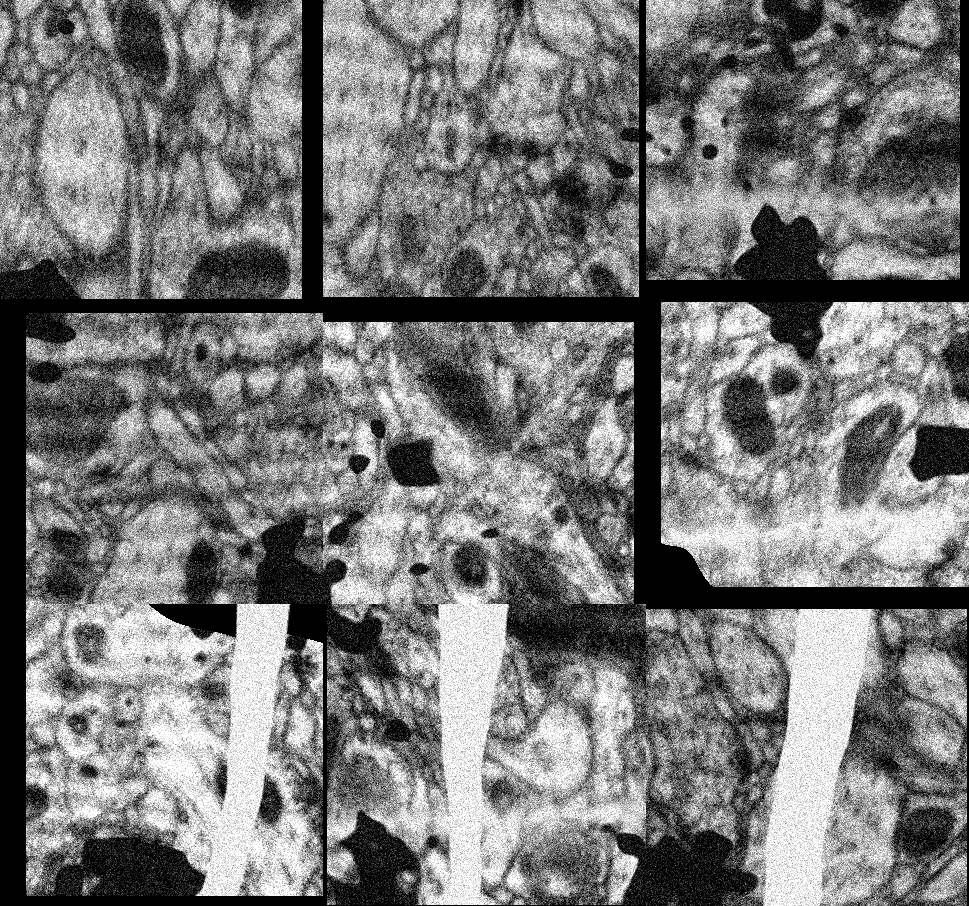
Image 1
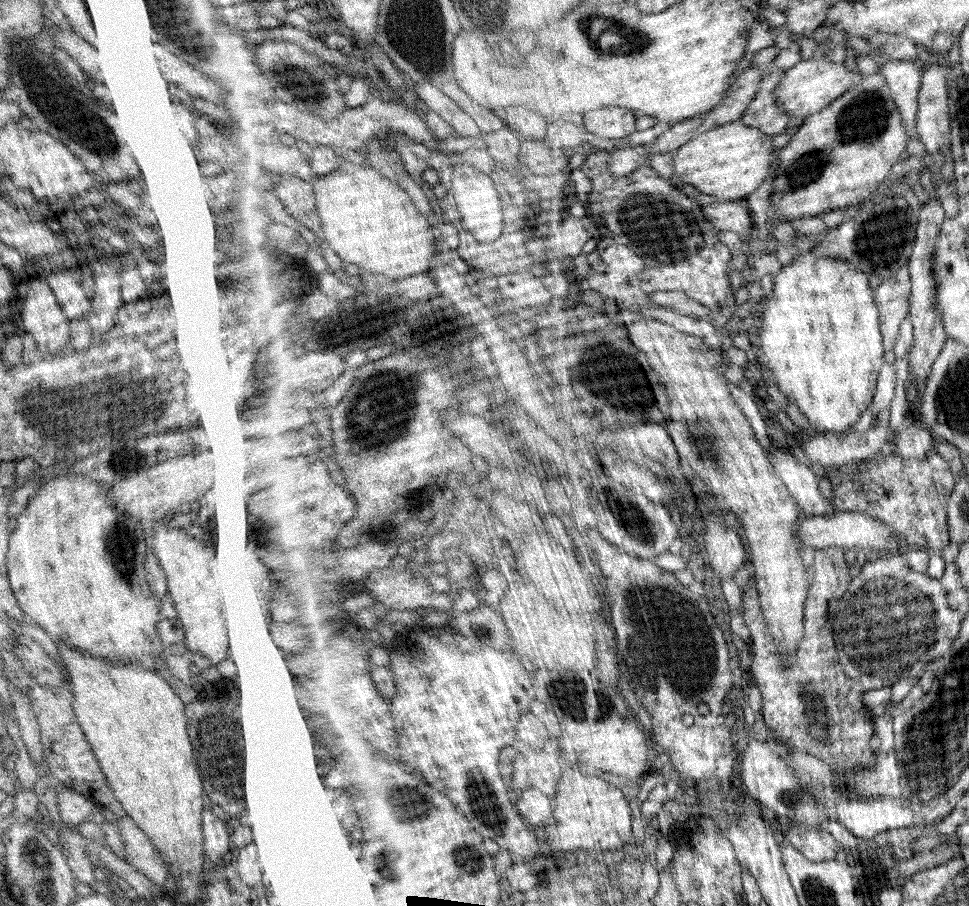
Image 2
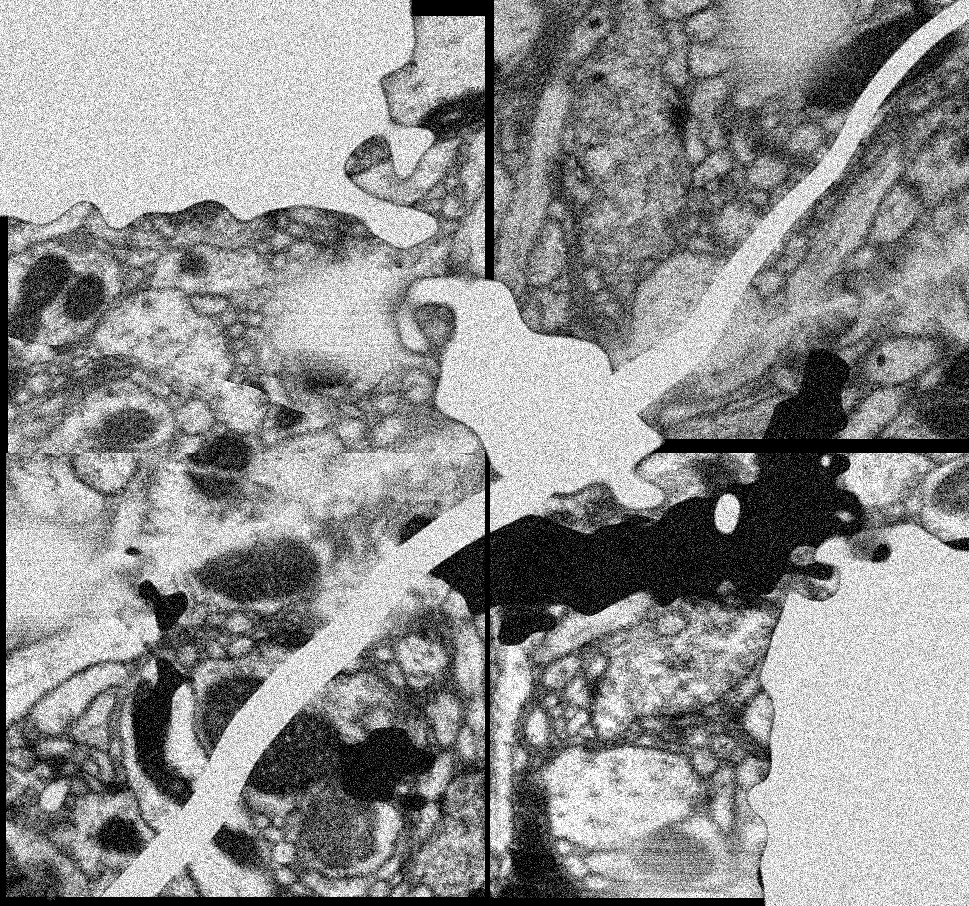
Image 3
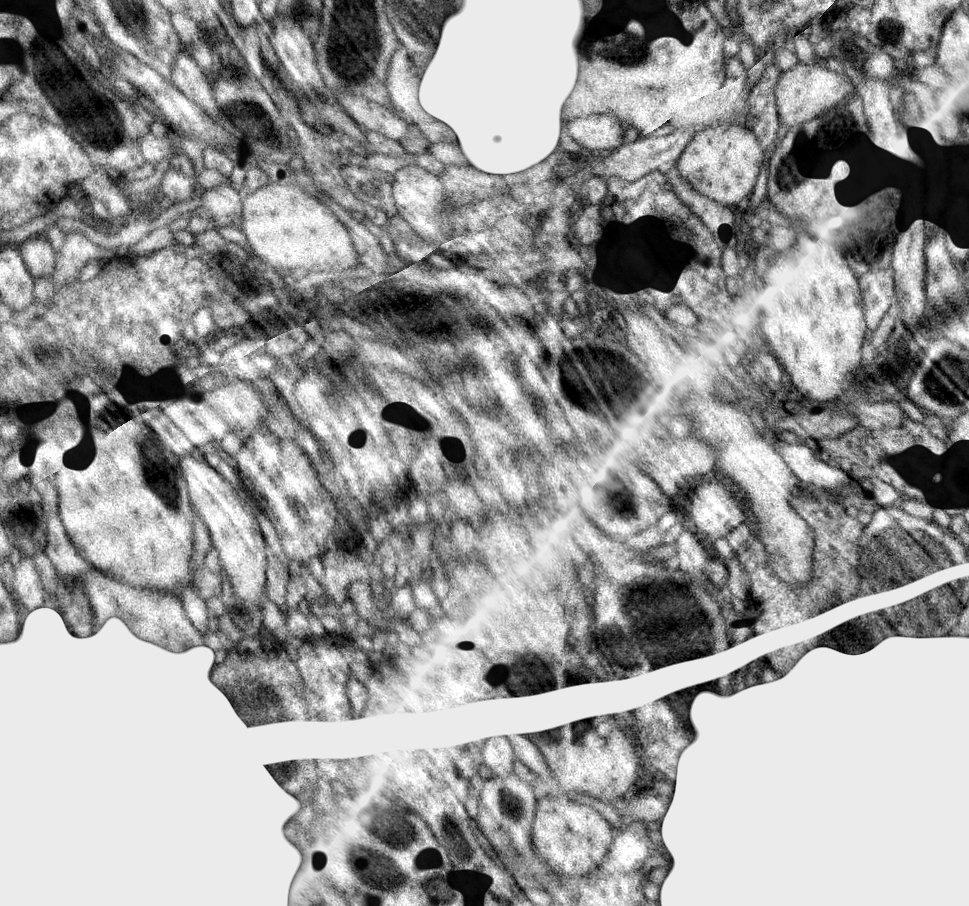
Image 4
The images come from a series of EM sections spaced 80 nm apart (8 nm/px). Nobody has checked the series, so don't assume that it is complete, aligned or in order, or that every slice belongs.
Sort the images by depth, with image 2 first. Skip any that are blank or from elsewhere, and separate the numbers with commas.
2, 4, 3, 1

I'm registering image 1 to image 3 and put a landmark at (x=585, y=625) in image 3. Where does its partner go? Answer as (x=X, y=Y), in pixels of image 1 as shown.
(x=591, y=488)

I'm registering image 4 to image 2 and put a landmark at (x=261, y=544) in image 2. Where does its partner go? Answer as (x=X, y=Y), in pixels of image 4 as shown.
(x=258, y=510)

